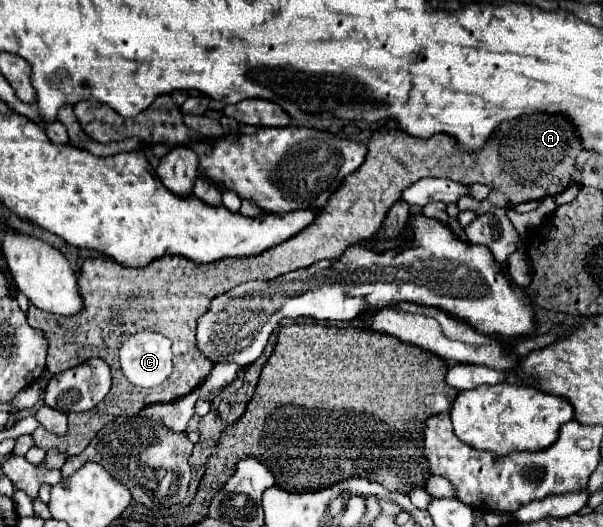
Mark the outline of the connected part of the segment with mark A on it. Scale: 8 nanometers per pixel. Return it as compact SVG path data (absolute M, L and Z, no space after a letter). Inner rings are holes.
M531 114L531 116L523 116L517 118L513 122L507 122L507 126L503 124L501 130L489 140L487 150L479 152L479 154L463 154L457 150L457 142L445 134L435 134L429 140L423 138L415 138L409 136L401 130L395 128L395 122L387 122L387 128L383 130L375 130L373 136L367 142L367 158L361 164L361 168L353 174L349 174L345 178L345 182L337 188L337 192L329 198L329 202L315 214L313 222L301 230L297 236L293 236L291 240L265 250L263 254L257 256L247 256L247 258L223 258L219 262L213 264L197 264L193 260L187 260L183 256L165 256L159 260L153 260L149 266L145 268L127 268L123 264L117 264L113 260L105 260L105 258L89 258L85 260L83 268L81 268L81 276L79 276L79 288L81 288L81 296L85 302L85 308L81 314L77 316L57 316L57 314L47 314L35 306L29 306L29 324L37 330L41 330L47 338L47 370L51 374L61 374L69 368L81 366L85 364L85 360L89 358L101 358L109 364L111 368L111 376L113 376L113 386L109 390L109 394L93 408L87 412L79 412L79 414L67 414L69 418L69 430L65 434L53 434L49 430L45 430L43 426L39 426L33 432L35 444L51 450L51 448L59 448L63 452L67 452L69 456L81 454L89 442L97 436L97 432L109 424L111 420L119 418L119 416L135 416L139 410L143 410L149 404L157 404L157 402L171 402L173 398L181 398L189 392L193 392L203 380L205 376L211 372L213 362L203 356L203 352L197 348L197 338L195 338L195 328L197 328L197 318L201 318L201 314L205 314L205 310L209 310L209 302L215 296L221 296L225 292L229 292L231 288L239 286L241 282L247 280L273 280L281 274L287 274L291 270L299 270L299 268L309 268L311 264L319 262L319 260L337 260L341 258L343 250L347 250L349 246L363 242L363 240L371 240L377 230L381 228L387 210L401 200L401 194L407 186L415 184L421 178L427 176L435 176L435 178L451 178L455 182L461 182L465 186L469 184L485 184L493 190L503 192L509 198L509 204L521 204L521 202L529 202L529 200L541 200L547 196L555 196L561 190L565 190L567 186L575 184L581 180L581 172L575 168L575 158L581 152L581 144L575 136L575 132L571 130L571 126L559 118L559 116L547 116L547 114ZM141 330L153 330L159 332L163 336L167 336L173 342L173 372L167 378L167 382L163 382L159 388L139 388L133 386L119 368L117 362L117 354L121 344L141 332Z

